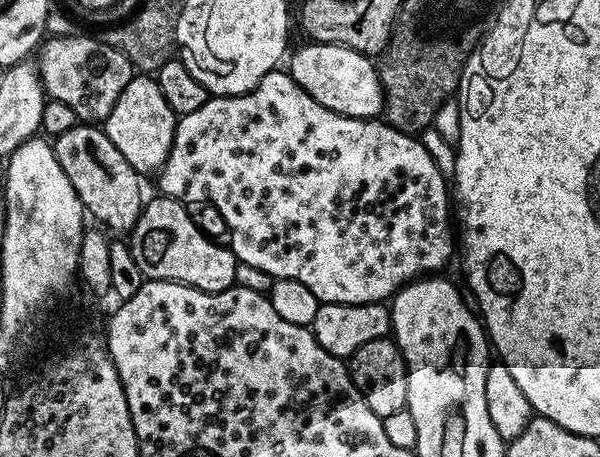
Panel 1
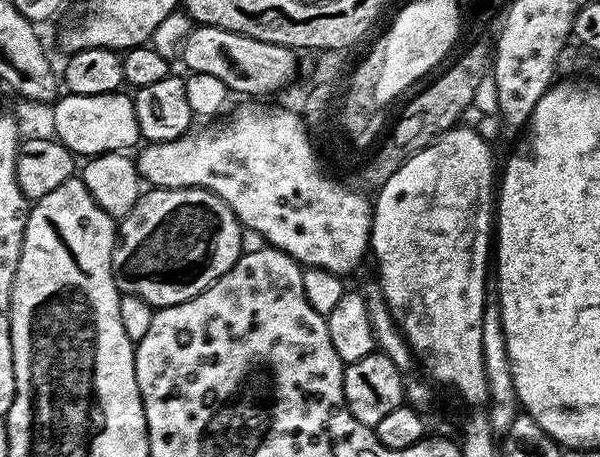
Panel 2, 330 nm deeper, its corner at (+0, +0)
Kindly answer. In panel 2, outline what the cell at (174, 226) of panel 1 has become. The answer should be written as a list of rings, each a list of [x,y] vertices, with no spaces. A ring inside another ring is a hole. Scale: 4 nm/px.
[[[154,188],[141,191],[130,214],[119,221],[116,249],[112,251],[112,277],[126,296],[137,296],[153,309],[178,306],[209,288],[236,265],[240,255],[240,229],[236,215],[213,192],[201,188]]]

